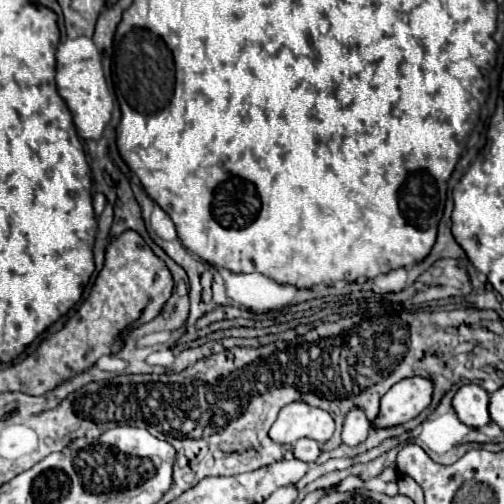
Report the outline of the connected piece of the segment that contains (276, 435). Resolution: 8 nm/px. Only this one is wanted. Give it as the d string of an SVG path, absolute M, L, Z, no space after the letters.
M306 403L286 405L270 429L270 439L278 445L294 445L302 437L310 437L324 445L332 439L334 419L330 413Z

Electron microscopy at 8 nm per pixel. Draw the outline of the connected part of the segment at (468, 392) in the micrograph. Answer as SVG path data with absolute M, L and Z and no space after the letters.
M470 383L460 387L452 407L458 419L464 421L472 429L490 425L490 395L480 385Z

